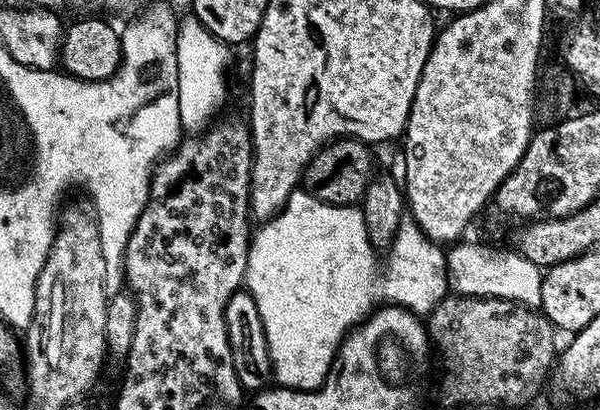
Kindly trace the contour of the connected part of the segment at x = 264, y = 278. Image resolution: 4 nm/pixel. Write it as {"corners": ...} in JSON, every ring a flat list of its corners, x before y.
{"corners":[[295,191,290,194,286,205,270,221,261,226,262,229,253,234,250,242,250,254,248,255,248,264,246,264,245,288,249,290,256,307,262,316,264,331,266,332,266,342,270,344,270,355,272,358,272,377,281,388,292,389,295,391,309,391,317,389,326,377,330,374,330,366,334,363,334,354,338,352,338,346,342,343,342,338,350,332,355,323,361,322,375,308,377,297,386,296,387,302,401,305,403,309,409,309,412,313,419,315,430,314,439,303,448,296,448,290,451,288,450,279,446,276,446,253,443,246,437,241,430,240,422,232,420,226,413,219,403,220,401,227,396,231,394,242,389,247,386,257,386,270,378,273,378,261,374,244,368,239,368,231,364,223,364,215,361,208,353,205,329,205,320,199,316,199,312,194,305,191]]}

